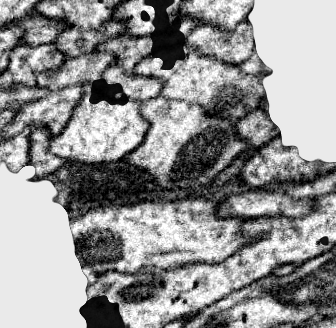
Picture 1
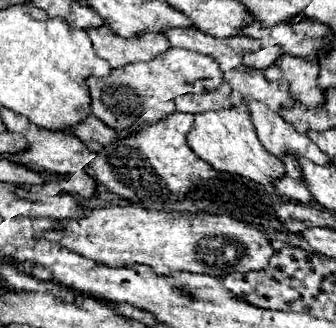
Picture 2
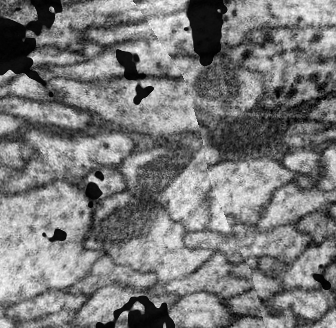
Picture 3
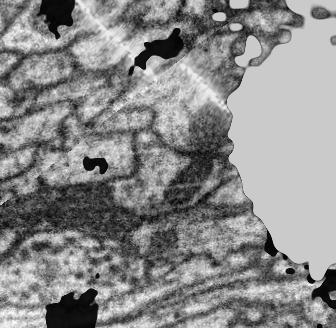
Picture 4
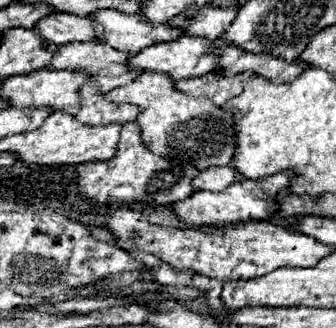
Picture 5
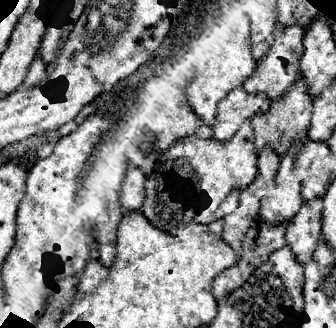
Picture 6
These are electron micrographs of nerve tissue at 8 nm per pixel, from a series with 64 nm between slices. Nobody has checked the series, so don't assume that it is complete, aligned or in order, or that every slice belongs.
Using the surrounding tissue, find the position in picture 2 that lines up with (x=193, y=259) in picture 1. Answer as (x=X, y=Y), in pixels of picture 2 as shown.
(x=127, y=260)

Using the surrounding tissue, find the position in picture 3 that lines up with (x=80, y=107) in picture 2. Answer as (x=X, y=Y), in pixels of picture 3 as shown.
(x=77, y=215)

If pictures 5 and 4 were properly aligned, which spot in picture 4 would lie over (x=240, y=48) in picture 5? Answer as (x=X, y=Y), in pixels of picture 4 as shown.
(x=190, y=31)

